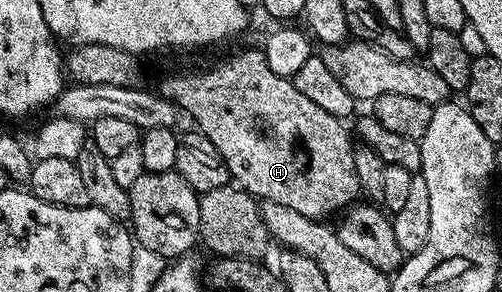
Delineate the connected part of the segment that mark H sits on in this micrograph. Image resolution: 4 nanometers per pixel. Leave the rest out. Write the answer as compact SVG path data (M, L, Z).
M263 50L240 51L237 55L228 55L225 59L218 60L213 67L204 67L201 71L180 71L177 75L168 75L158 84L158 90L170 102L175 103L183 114L185 111L197 123L193 124L198 128L201 135L204 135L210 141L214 141L214 149L218 149L218 153L222 153L222 161L226 161L226 169L231 182L247 191L255 200L286 205L286 209L294 209L294 213L302 213L302 217L324 221L329 218L327 215L332 215L335 211L338 211L337 213L343 212L345 208L355 204L361 198L362 184L354 165L356 152L354 142L352 143L351 137L348 136L347 126L349 124L345 120L334 117L334 113L326 113L326 109L321 109L315 101L308 100L299 89L294 89L289 76L274 73L274 69L270 69L270 65L266 61Z

